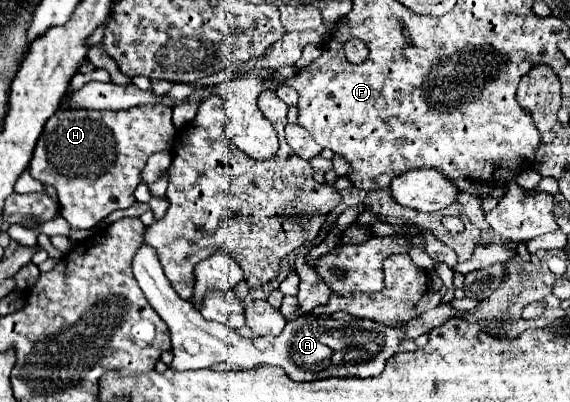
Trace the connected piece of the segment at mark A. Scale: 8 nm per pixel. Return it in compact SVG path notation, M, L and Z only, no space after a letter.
M147 244L139 248L133 260L133 274L143 294L147 296L149 304L155 308L155 312L159 312L159 316L169 326L171 342L173 342L171 352L175 356L171 368L177 370L211 368L213 364L235 364L243 370L249 370L255 368L257 364L271 364L283 368L287 376L297 382L309 382L315 378L333 378L333 376L371 378L381 374L385 362L397 354L401 336L417 338L425 332L431 332L435 326L441 326L455 318L463 318L467 314L465 310L453 308L449 302L441 302L439 306L427 310L417 320L413 320L413 324L409 324L405 332L401 332L401 328L389 328L359 318L333 320L333 318L299 316L297 320L287 322L279 336L261 336L257 340L249 340L249 338L241 338L229 326L205 320L191 300L181 300L173 290L173 286L169 284L169 280L165 278L157 254Z

